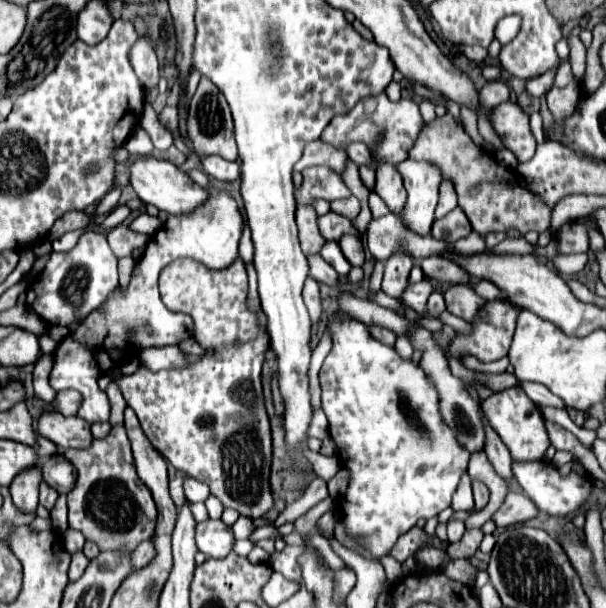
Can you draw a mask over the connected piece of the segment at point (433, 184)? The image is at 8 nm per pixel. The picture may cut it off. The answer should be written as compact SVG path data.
M402 161L398 163L398 171L402 173L404 187L408 191L406 205L400 213L400 221L404 229L416 235L428 235L434 223L434 209L438 203L438 185L440 173L434 165L426 165L422 161Z

